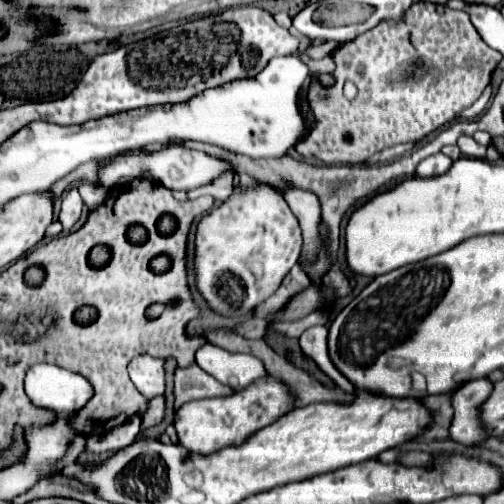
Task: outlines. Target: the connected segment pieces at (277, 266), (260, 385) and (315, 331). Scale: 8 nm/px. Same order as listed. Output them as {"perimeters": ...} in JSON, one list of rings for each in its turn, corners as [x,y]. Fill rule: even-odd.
{"perimeters":[[[[266,182],[246,190],[236,184],[232,196],[202,216],[196,226],[196,288],[216,314],[242,318],[278,290],[282,278],[298,262],[300,252],[302,230],[278,190]]],[[[268,376],[260,382],[254,382],[250,388],[236,392],[232,398],[204,398],[182,404],[174,412],[174,428],[178,432],[180,444],[186,450],[208,454],[224,446],[240,444],[244,438],[248,438],[248,434],[252,434],[252,430],[260,430],[262,426],[268,426],[268,422],[284,416],[284,412],[290,412],[292,402],[294,398],[288,392],[288,386]]],[[[313,326],[307,329],[299,337],[299,345],[302,352],[312,358],[316,362],[316,366],[334,380],[334,384],[338,388],[342,388],[346,394],[354,394],[354,386],[336,370],[332,368],[330,364],[330,358],[328,358],[328,346],[327,346],[328,328],[326,326]]]]}

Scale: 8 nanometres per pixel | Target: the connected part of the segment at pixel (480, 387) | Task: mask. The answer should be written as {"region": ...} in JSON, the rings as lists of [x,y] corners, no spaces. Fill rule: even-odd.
{"region":[[[478,378],[472,382],[464,382],[450,396],[450,404],[454,408],[454,420],[450,426],[452,440],[464,446],[476,446],[486,440],[486,432],[478,420],[478,408],[484,398],[492,392],[492,382],[486,378]]]}

